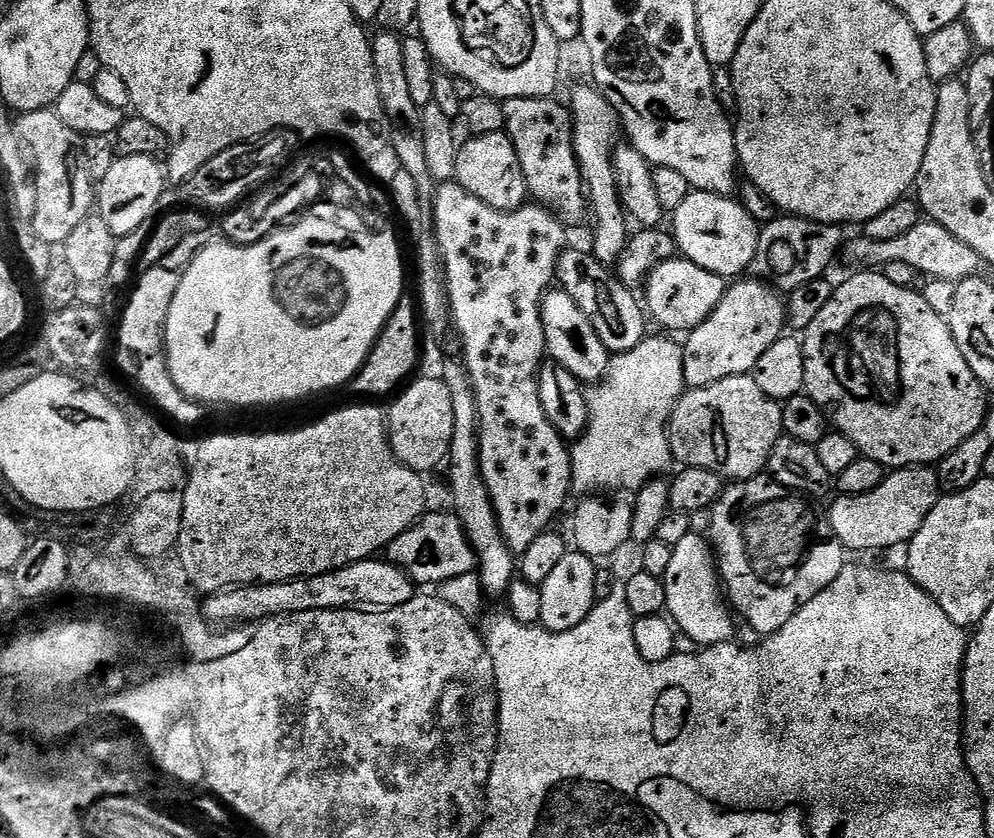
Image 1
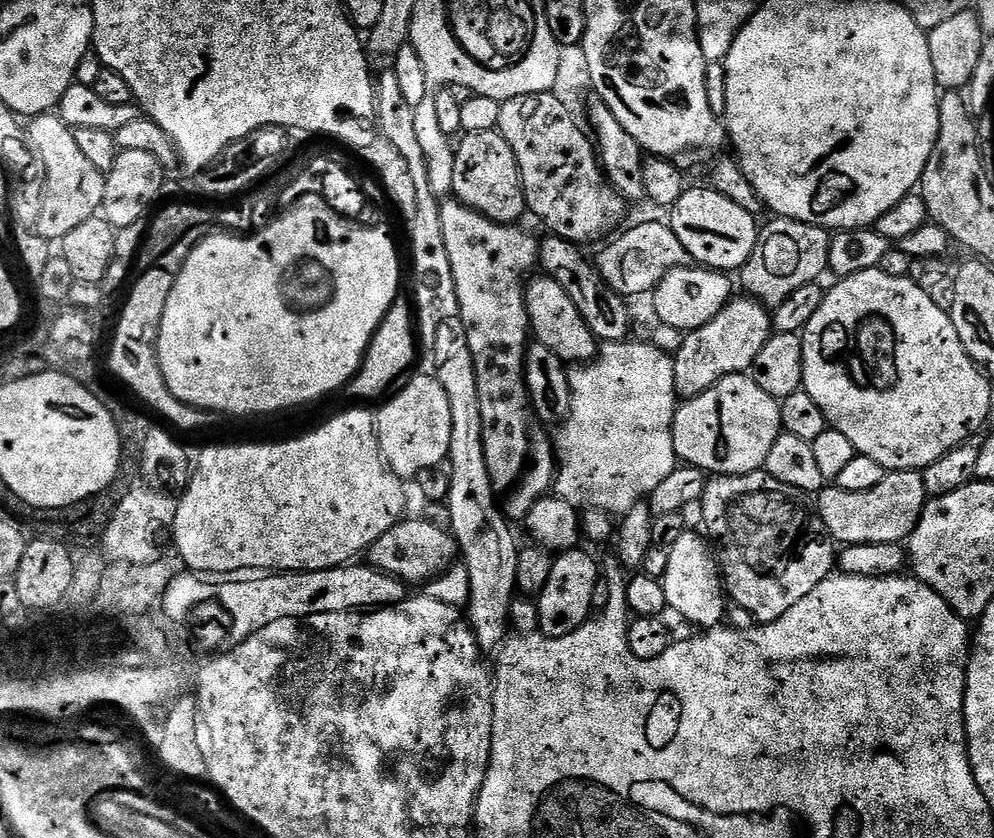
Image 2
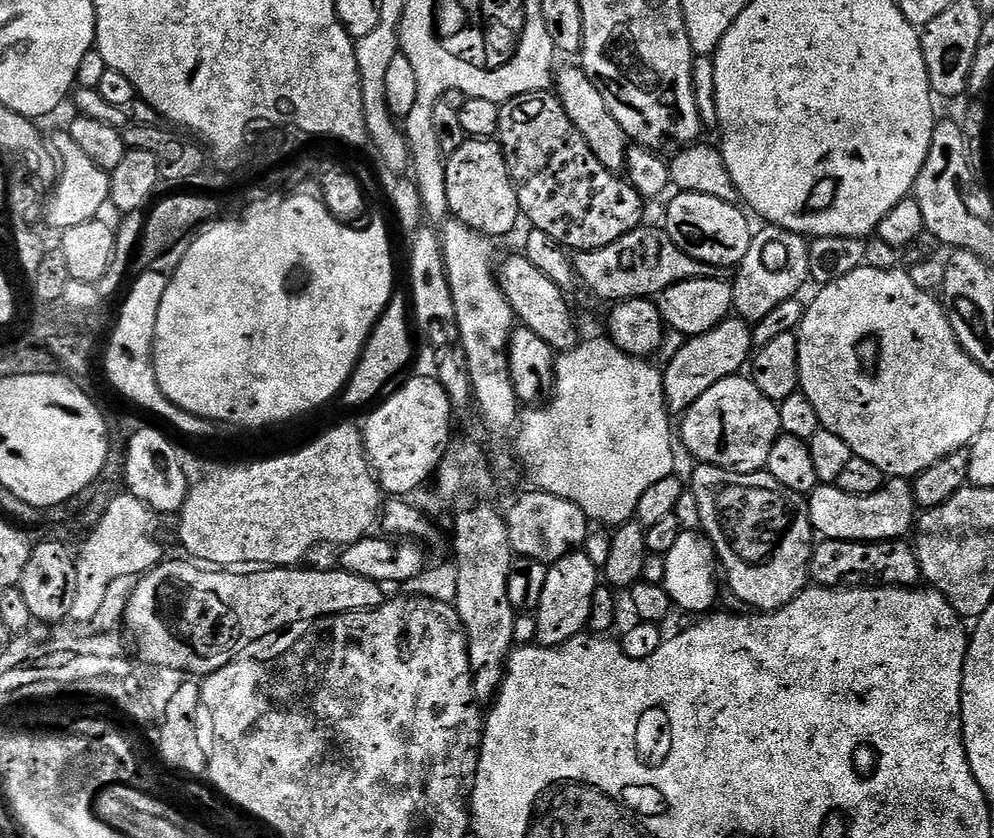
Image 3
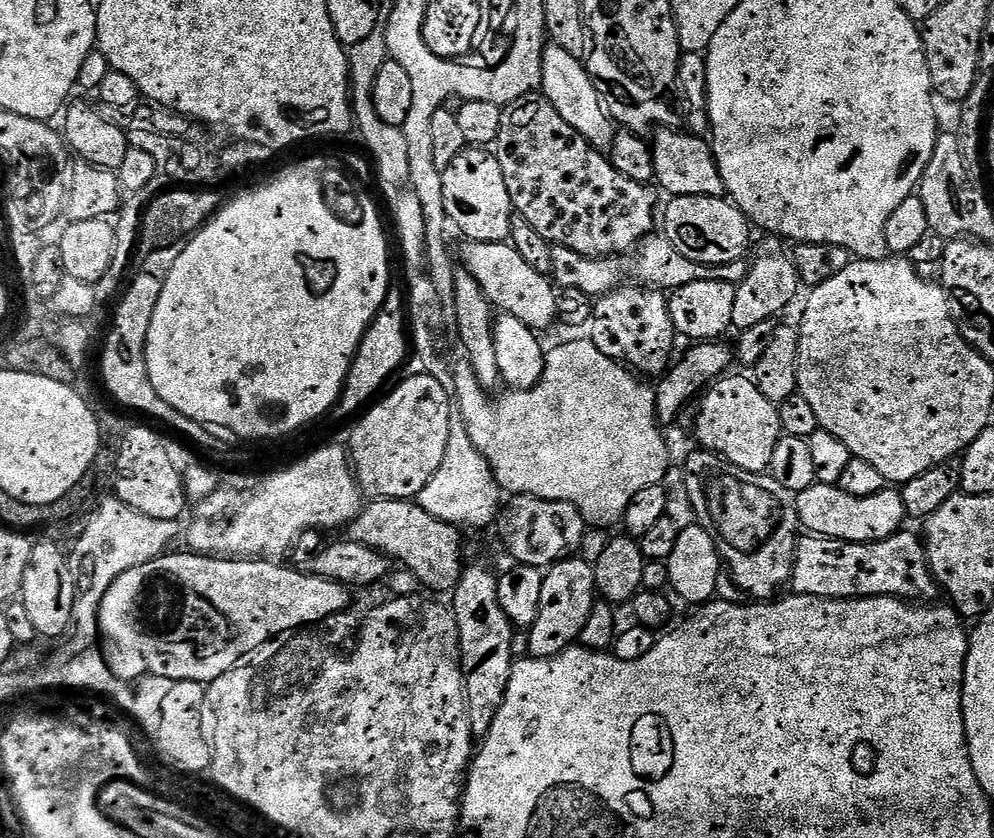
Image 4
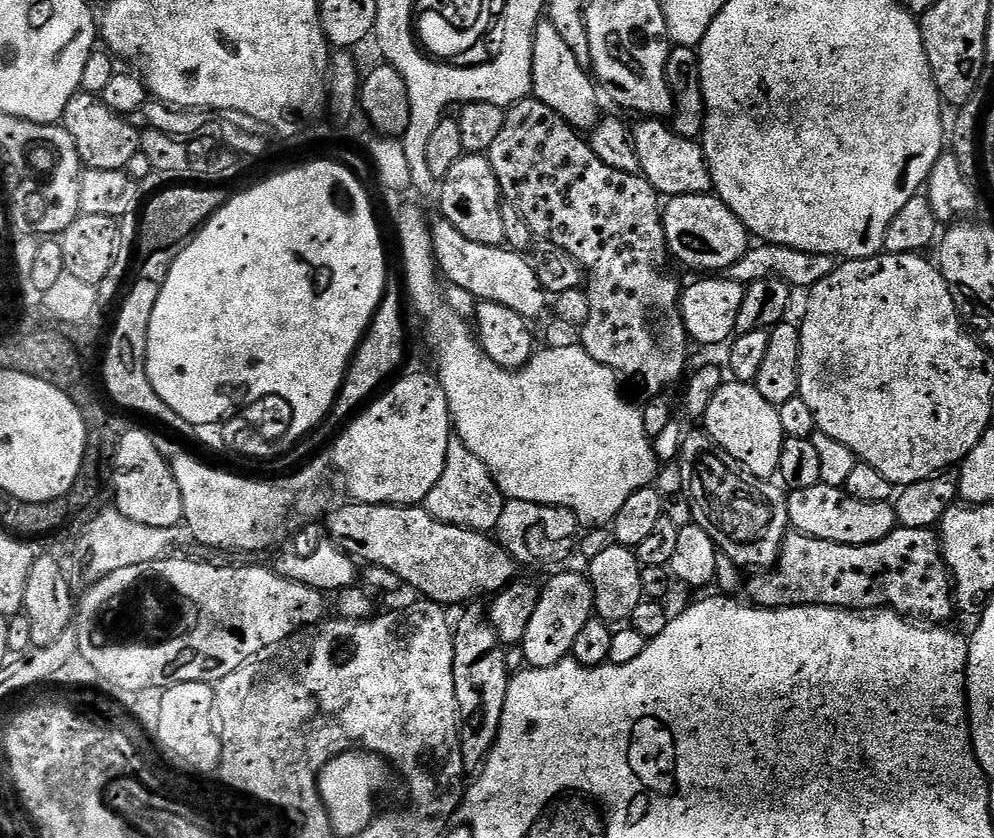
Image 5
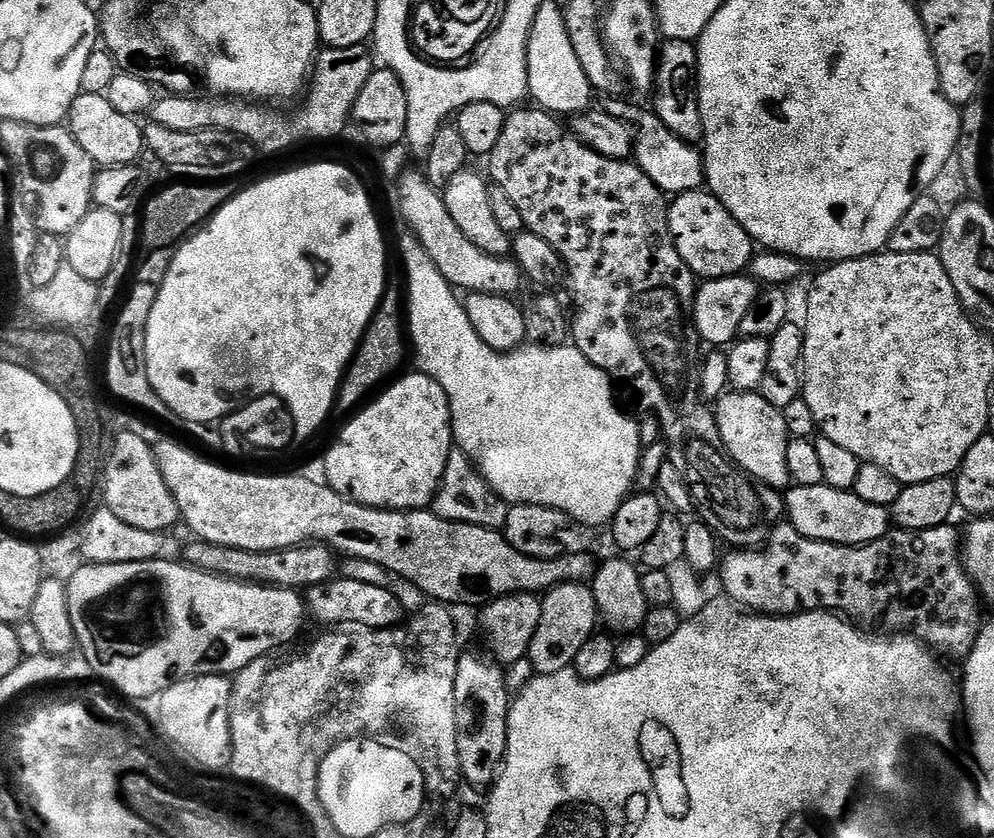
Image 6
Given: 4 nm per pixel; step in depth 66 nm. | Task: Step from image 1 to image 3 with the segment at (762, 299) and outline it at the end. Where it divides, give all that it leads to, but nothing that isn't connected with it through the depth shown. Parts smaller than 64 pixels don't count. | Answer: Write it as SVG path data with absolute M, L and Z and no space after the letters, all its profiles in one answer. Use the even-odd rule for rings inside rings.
M741 318L723 320L714 330L701 336L694 336L683 341L684 345L672 356L668 365L663 365L664 397L668 403L669 413L683 414L688 411L710 386L726 378L745 371L746 365L754 355L752 328L749 321Z

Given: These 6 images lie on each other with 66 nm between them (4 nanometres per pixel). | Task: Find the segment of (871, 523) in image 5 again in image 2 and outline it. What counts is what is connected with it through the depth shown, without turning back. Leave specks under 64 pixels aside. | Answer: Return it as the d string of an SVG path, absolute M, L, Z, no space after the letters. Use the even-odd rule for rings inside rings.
M888 472L874 490L851 492L828 486L819 493L818 511L828 535L837 545L900 544L918 526L930 497L920 472Z

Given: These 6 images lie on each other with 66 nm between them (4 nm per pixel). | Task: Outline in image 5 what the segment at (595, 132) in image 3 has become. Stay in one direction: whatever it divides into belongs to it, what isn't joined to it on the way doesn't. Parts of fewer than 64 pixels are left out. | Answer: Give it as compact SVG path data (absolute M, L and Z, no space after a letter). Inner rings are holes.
M541 19L534 34L534 58L532 59L532 91L535 99L550 106L550 110L557 112L573 128L591 130L596 127L602 116L600 104L596 101L595 87L597 88L597 85L593 77L586 71L585 65L578 62L566 38L562 38L562 34L554 30L549 20Z

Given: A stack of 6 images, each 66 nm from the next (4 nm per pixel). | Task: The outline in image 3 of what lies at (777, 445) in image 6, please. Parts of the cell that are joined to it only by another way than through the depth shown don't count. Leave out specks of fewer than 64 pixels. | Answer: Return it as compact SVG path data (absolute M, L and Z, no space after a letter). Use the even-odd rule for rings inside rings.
M737 374L710 386L694 406L683 413L681 424L678 424L678 440L693 456L693 461L702 464L713 464L719 468L730 468L733 472L758 472L767 469L770 450L777 436L781 435L778 418L777 401L766 398L762 390L747 375Z

